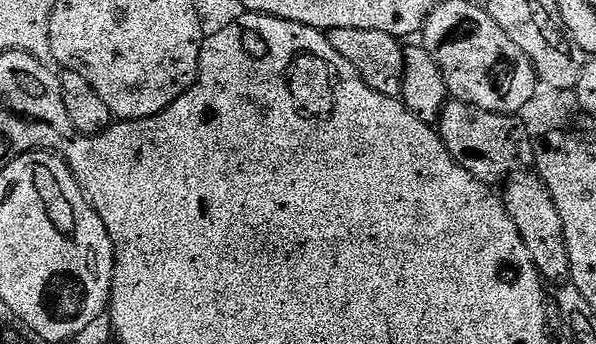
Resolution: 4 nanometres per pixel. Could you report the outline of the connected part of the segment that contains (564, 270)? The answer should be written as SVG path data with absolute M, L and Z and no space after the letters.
M530 170L511 174L505 179L505 186L506 191L500 194L502 203L506 206L508 216L512 216L512 224L516 224L516 232L520 232L520 240L524 240L524 248L528 248L532 256L532 264L536 264L539 274L547 283L565 283L570 276L570 261L564 240L564 224L560 220L560 212L556 212L556 200L552 200L537 173Z

